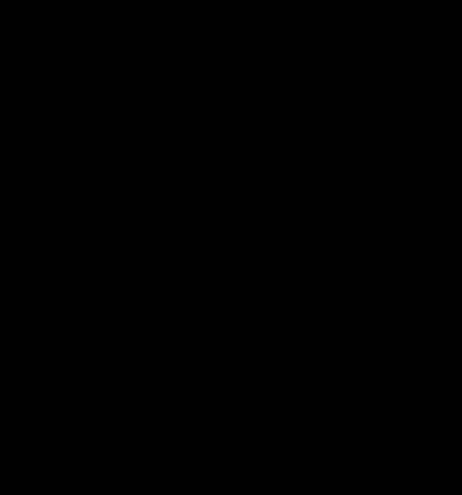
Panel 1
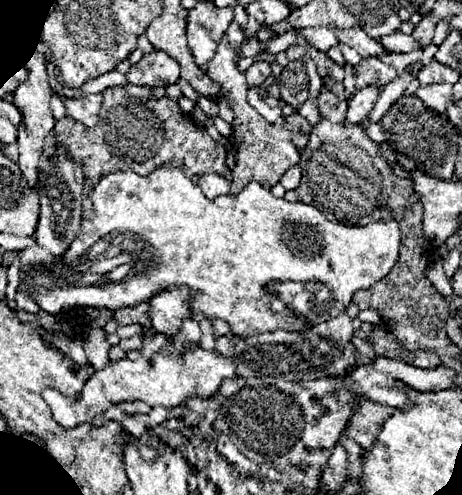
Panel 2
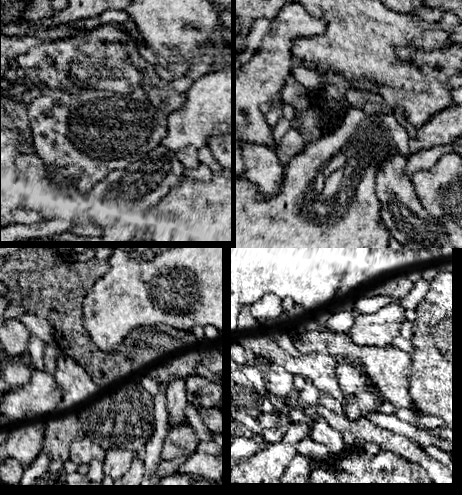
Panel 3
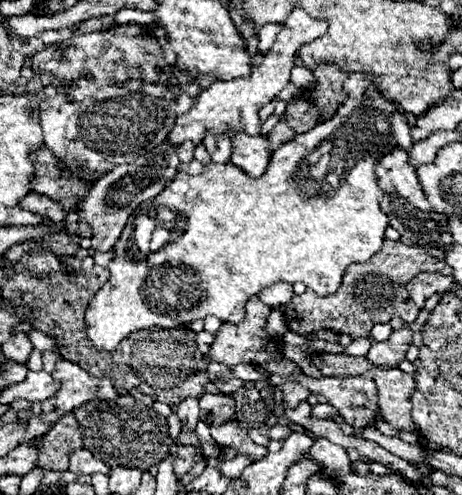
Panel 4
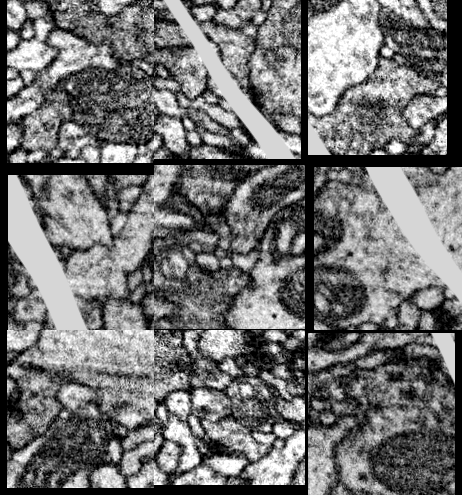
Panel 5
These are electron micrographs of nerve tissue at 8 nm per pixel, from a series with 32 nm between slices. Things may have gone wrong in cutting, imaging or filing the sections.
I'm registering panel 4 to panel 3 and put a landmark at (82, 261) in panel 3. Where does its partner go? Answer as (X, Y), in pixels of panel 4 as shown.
(82, 270)

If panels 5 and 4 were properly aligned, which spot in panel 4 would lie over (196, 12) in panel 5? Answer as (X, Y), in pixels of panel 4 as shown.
(352, 347)

